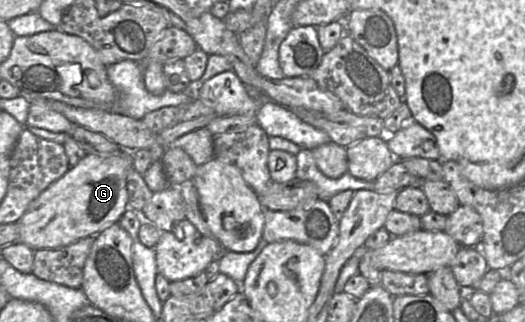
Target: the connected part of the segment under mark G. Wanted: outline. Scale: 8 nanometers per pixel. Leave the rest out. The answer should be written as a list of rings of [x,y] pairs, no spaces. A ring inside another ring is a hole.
[[[126,150],[112,155],[87,154],[30,203],[17,221],[20,242],[34,250],[60,248],[81,238],[96,236],[103,229],[119,223],[128,206],[126,187],[131,167],[131,153]]]

